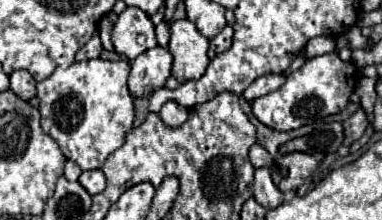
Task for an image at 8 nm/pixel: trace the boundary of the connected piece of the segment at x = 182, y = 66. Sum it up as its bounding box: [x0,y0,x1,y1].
[169,19,209,83]

